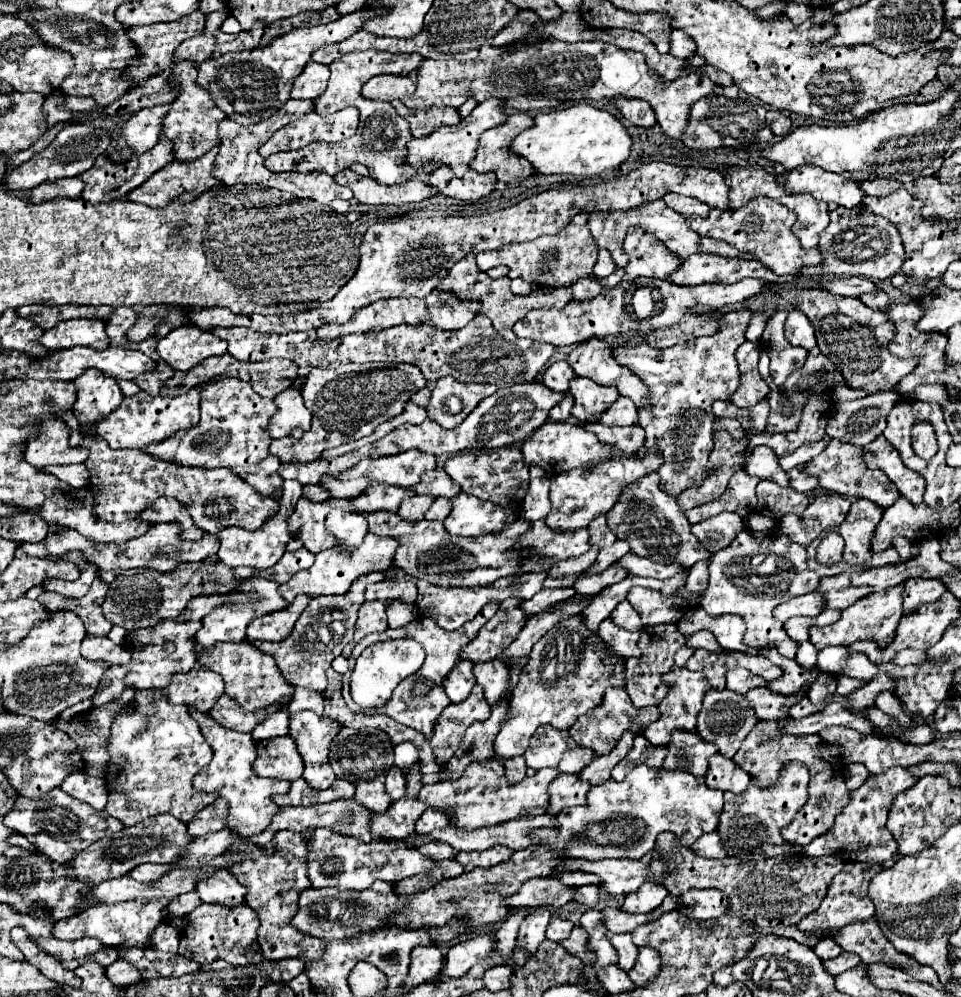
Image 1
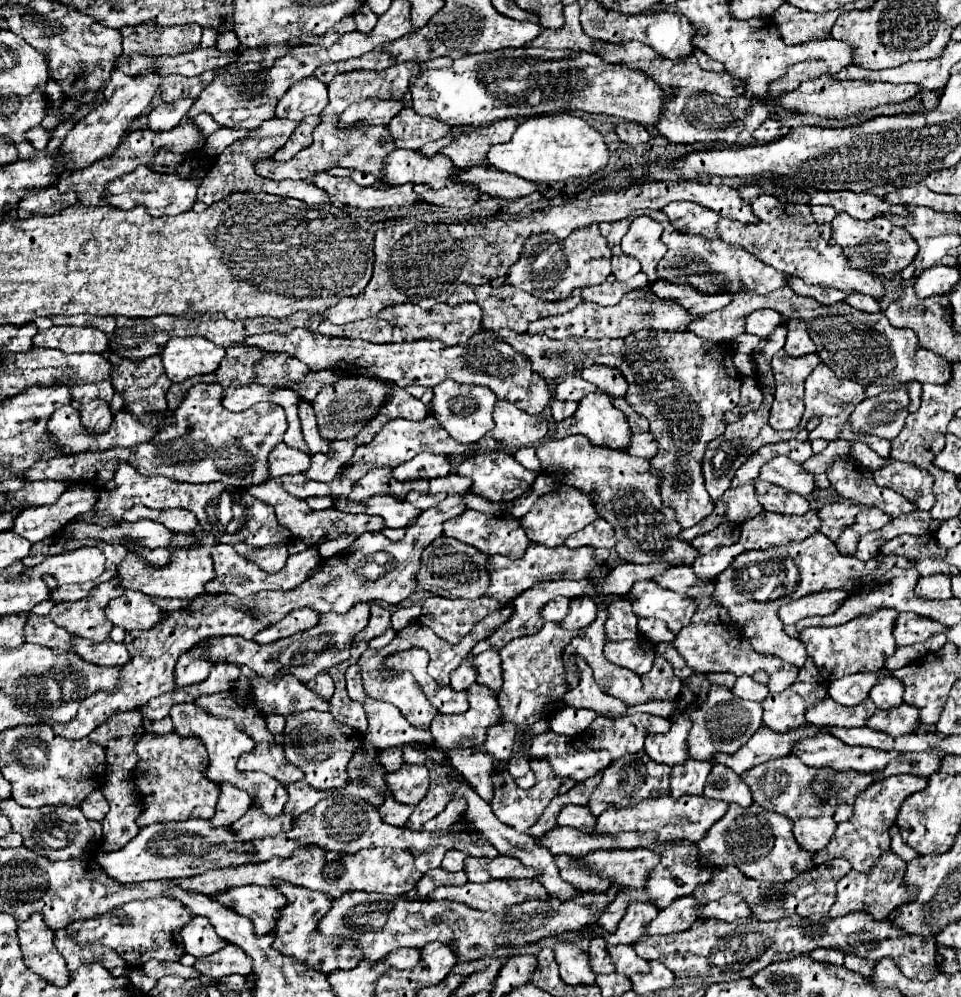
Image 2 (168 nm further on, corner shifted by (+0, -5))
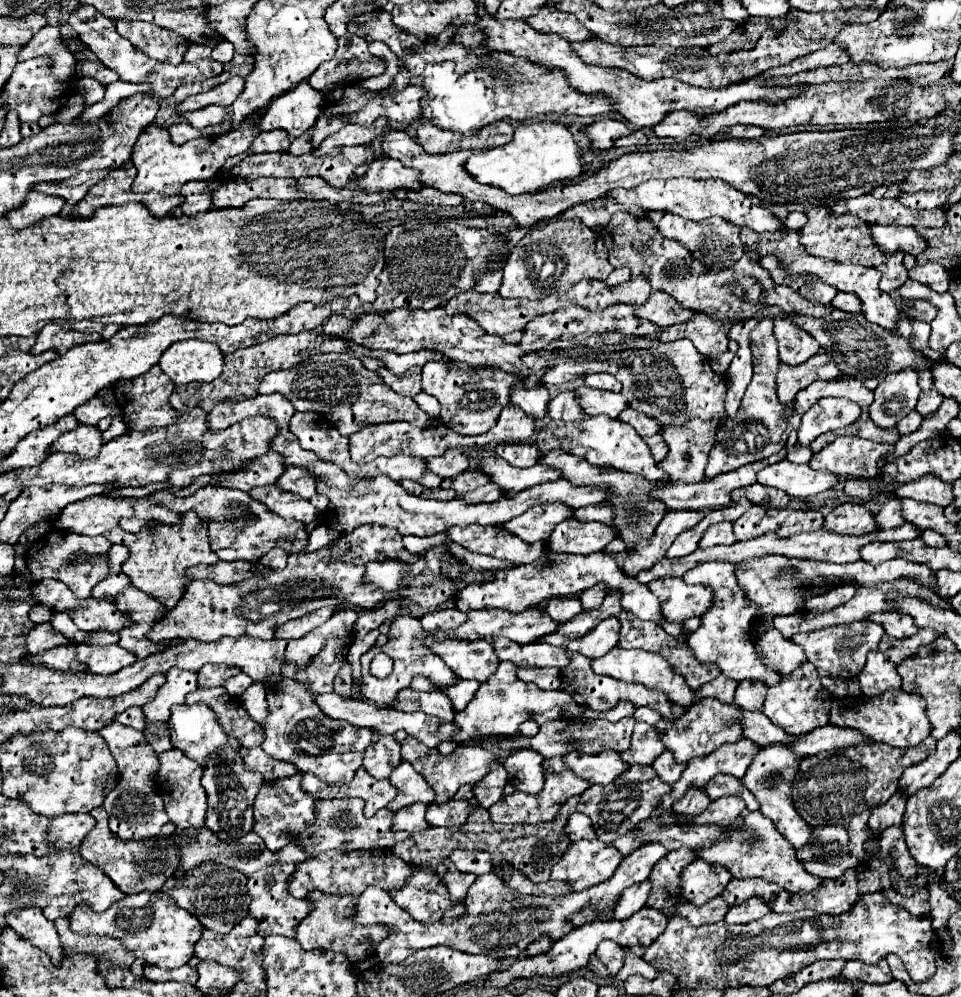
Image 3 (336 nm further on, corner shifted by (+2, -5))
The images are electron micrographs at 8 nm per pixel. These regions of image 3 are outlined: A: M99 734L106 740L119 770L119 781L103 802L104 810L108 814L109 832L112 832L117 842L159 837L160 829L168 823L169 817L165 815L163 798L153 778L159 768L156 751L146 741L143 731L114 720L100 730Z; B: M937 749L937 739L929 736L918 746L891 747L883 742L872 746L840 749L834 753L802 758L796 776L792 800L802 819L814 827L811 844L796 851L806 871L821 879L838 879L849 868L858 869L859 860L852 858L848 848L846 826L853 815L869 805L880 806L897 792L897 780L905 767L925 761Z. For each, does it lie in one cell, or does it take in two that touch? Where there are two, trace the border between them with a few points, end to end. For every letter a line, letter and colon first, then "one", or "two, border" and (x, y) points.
A: one
B: two, border (844, 827), (839, 824), (825, 824), (814, 828)

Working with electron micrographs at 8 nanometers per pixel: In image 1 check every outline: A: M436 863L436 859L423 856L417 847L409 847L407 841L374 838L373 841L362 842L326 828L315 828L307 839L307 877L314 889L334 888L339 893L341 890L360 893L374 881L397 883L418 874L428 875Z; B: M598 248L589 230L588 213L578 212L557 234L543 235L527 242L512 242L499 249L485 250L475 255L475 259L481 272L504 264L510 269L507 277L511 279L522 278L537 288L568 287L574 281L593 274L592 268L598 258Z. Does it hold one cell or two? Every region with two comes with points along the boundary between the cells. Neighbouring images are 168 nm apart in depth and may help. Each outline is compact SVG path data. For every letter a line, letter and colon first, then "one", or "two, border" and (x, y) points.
A: one
B: one

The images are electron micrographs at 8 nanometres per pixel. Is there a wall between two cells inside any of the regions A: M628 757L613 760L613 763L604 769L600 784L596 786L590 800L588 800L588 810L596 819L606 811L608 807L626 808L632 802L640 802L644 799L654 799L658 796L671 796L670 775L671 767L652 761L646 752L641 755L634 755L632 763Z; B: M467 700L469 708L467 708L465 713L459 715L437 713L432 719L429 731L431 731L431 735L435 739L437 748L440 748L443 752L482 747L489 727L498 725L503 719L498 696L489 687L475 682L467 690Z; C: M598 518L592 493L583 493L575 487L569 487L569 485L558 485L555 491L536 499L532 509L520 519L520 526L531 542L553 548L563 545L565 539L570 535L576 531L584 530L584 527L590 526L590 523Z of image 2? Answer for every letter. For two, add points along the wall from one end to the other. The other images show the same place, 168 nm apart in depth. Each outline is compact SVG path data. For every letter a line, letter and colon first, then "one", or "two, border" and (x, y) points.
A: one
B: one
C: one

